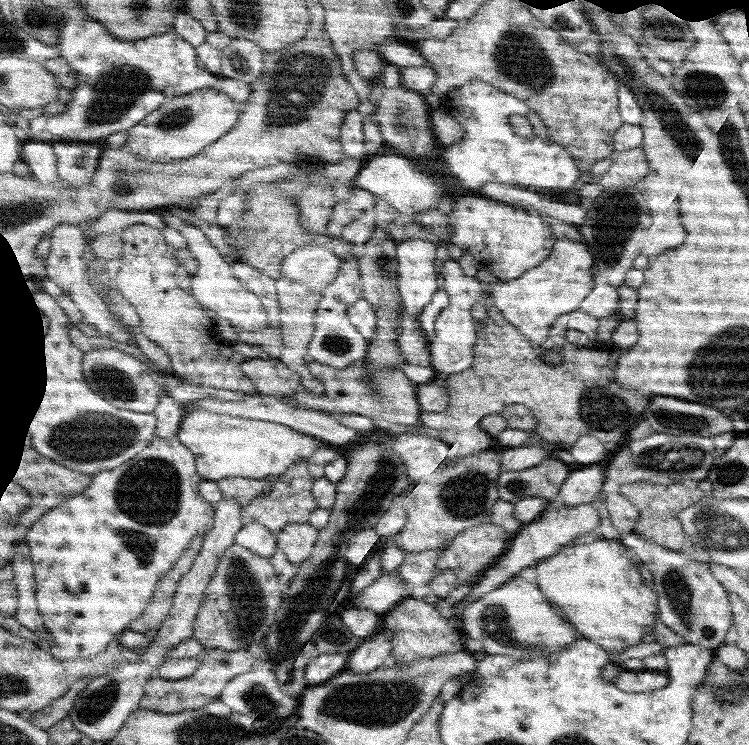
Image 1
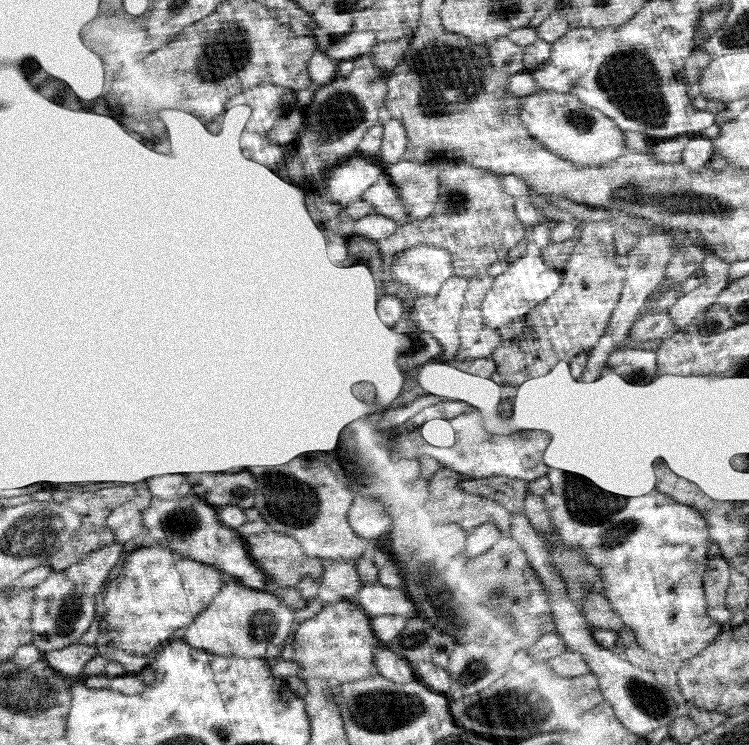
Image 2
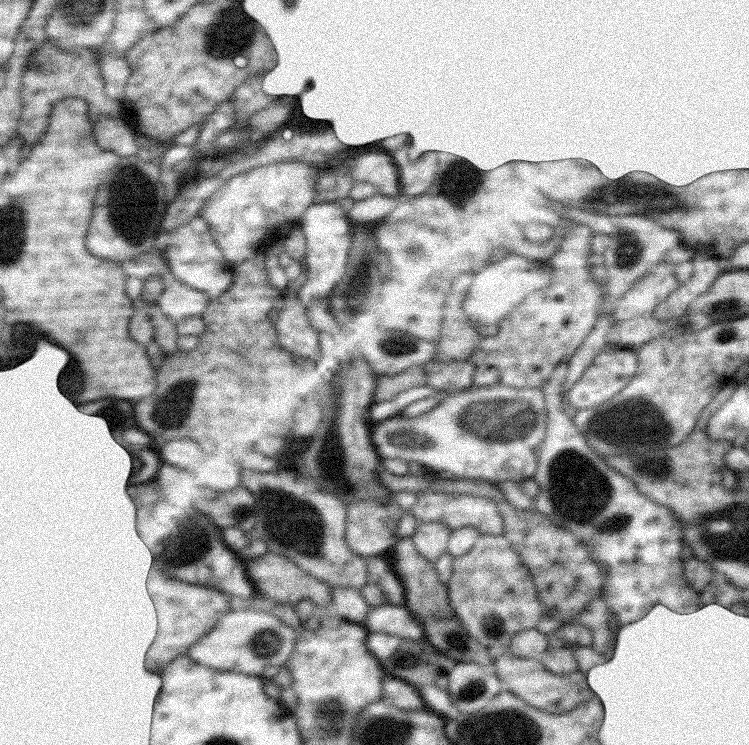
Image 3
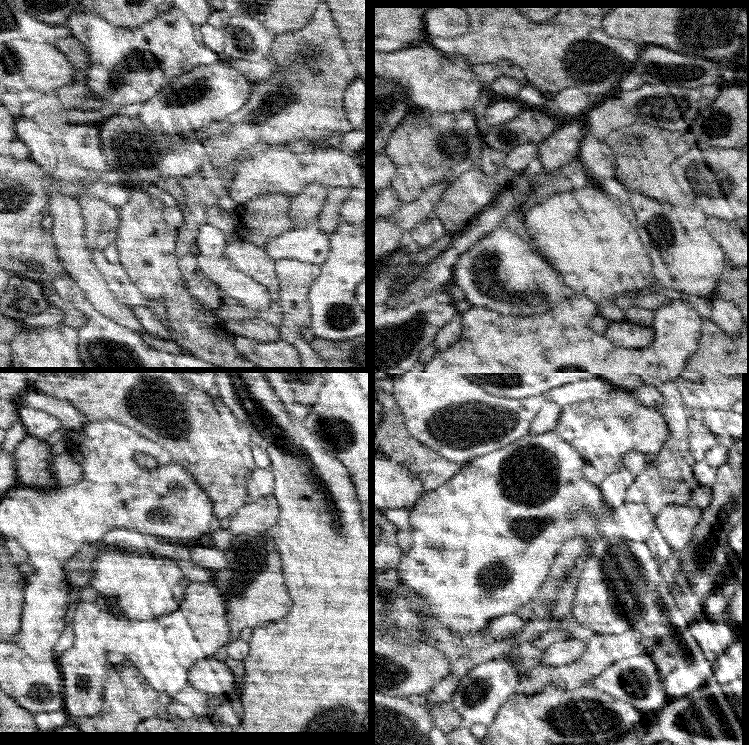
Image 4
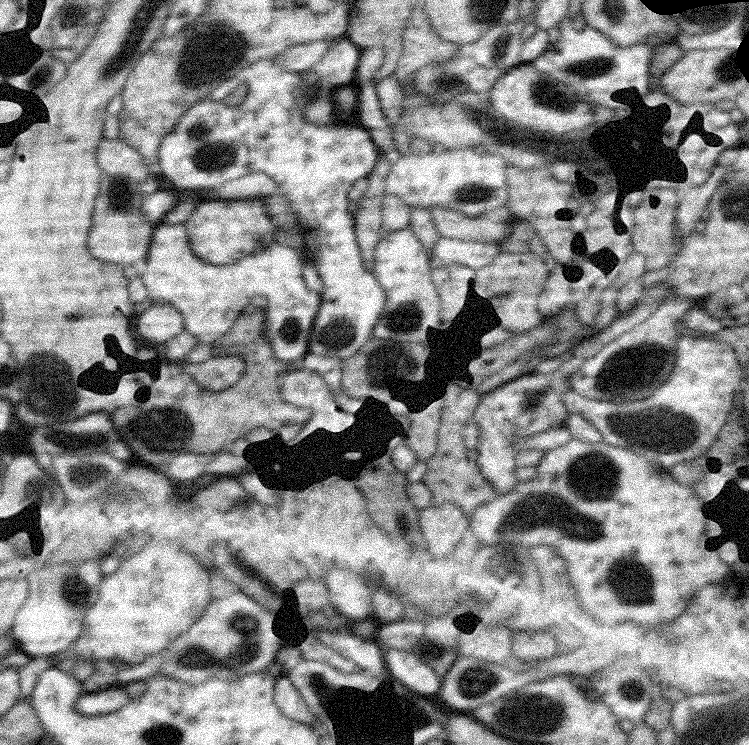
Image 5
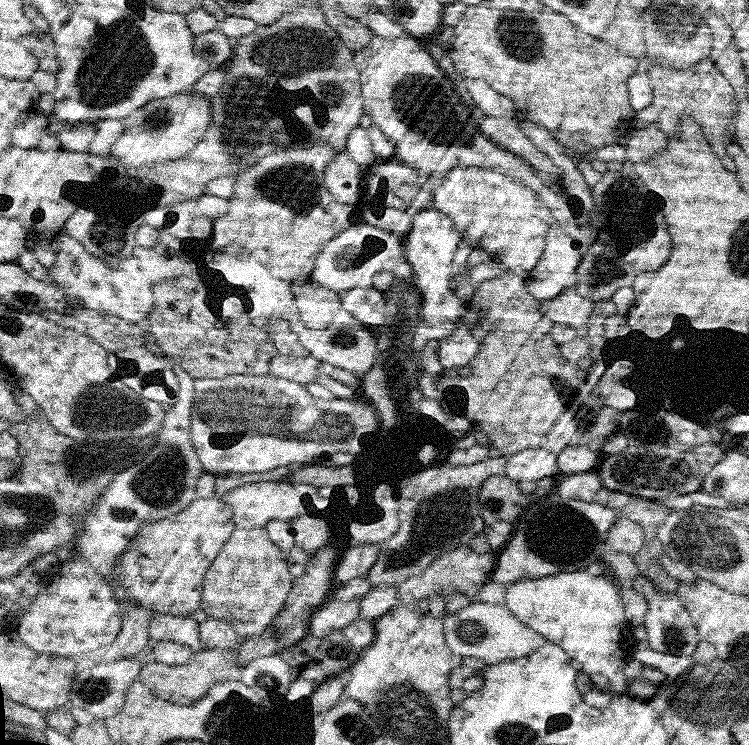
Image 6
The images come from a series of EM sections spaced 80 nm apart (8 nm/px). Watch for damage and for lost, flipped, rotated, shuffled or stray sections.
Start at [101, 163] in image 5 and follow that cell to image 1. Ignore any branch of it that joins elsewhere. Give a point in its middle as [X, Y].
[631, 167]

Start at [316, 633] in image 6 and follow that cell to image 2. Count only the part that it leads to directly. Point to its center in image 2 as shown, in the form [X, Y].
[375, 600]

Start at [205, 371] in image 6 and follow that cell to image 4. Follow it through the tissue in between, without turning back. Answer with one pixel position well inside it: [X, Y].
[146, 242]

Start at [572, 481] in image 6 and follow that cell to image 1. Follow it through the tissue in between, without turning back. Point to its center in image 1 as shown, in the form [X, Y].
[583, 484]

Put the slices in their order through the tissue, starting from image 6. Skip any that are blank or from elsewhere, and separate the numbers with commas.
6, 3, 2, 1, 4, 5

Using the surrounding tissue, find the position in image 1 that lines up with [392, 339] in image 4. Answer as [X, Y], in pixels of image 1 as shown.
[406, 689]

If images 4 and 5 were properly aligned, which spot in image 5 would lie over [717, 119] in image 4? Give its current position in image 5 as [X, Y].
[37, 489]

